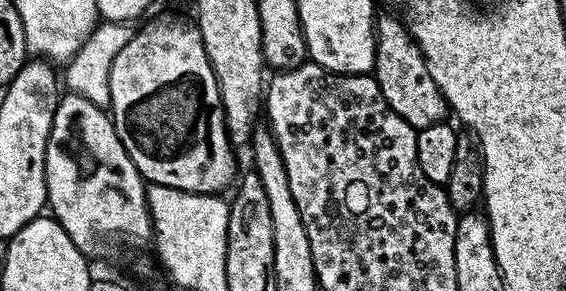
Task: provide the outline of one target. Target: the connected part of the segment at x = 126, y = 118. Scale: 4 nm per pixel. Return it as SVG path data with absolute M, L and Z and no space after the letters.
M181 18L151 19L141 31L138 29L134 33L131 40L127 40L127 48L115 56L109 69L107 89L107 110L113 119L113 127L142 178L154 186L170 186L192 194L217 194L229 181L234 181L234 151L228 145L212 146L209 143L209 125L213 122L213 110L215 114L219 99L217 81L207 60L196 21L184 22Z

